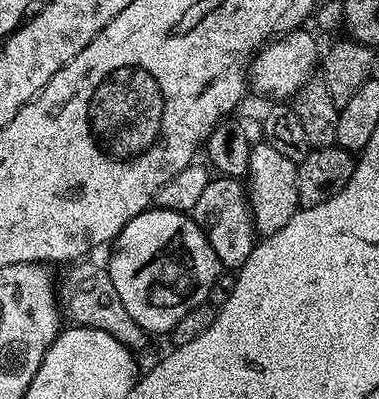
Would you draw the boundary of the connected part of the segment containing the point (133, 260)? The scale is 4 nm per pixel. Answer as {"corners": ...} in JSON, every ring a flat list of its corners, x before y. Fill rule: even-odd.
{"corners":[[152,206,146,212,137,214,137,218,130,220,115,237,109,251,111,251,111,261,106,261,105,267,107,273,113,278,113,286,117,289,117,294,121,297,121,303,125,305,125,310,129,310,129,318,133,318,133,322,137,322,137,326,141,326,143,331,148,334,154,334,154,332,170,333,171,328,177,326,177,322,181,322,181,318,185,318,185,314,189,314,189,310,193,310,198,304,207,303,207,295,221,273,221,265,217,254,213,254,213,246,209,246,209,242,203,232,200,232,194,218,186,212,174,212,167,208]]}

